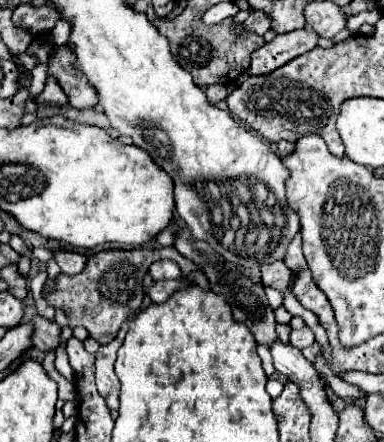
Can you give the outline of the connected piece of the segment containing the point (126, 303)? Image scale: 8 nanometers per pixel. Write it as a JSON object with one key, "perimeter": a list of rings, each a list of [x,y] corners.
{"perimeter":[[[173,246],[155,248],[155,250],[149,248],[101,250],[87,260],[87,266],[81,274],[75,276],[59,274],[45,292],[45,300],[49,302],[49,306],[61,308],[65,312],[71,328],[85,326],[91,338],[95,338],[101,344],[107,344],[117,336],[121,324],[129,316],[133,316],[141,306],[145,296],[143,276],[153,264],[153,260],[163,260],[163,258],[175,260],[183,276],[189,276],[191,272],[199,272],[199,268],[195,268],[195,264],[191,264],[191,260],[187,260],[185,256],[179,256],[179,252]]]}

